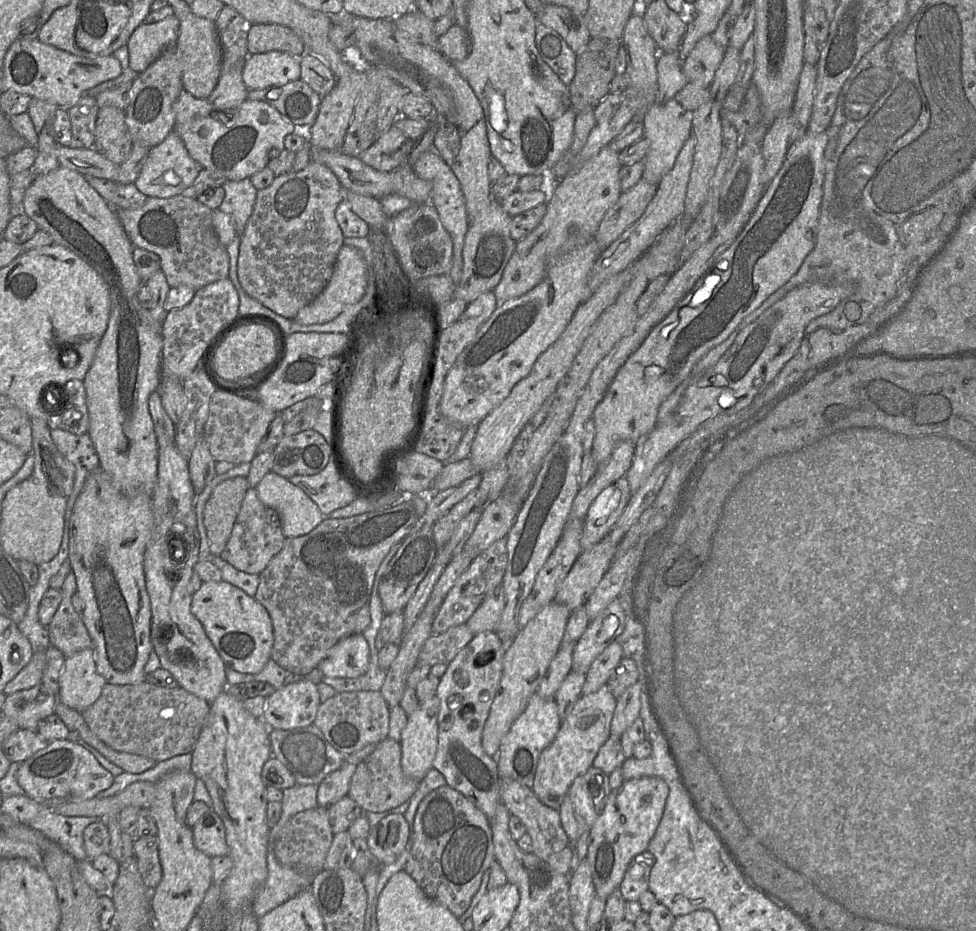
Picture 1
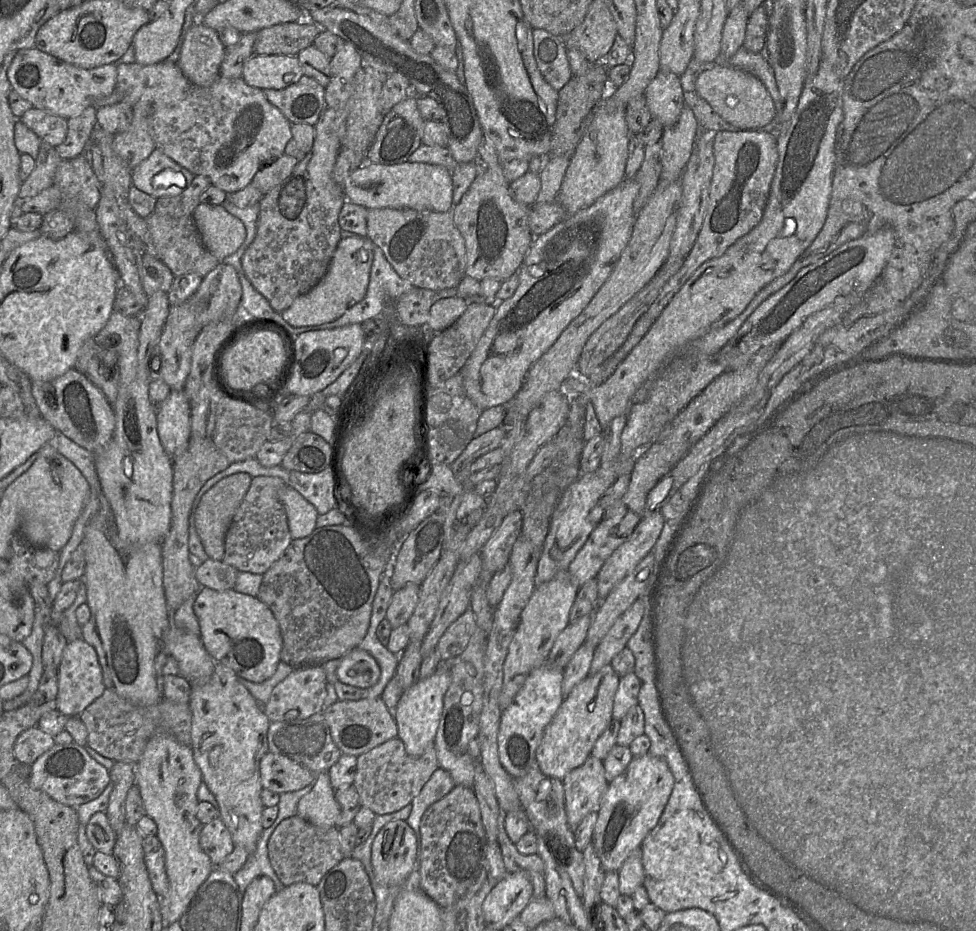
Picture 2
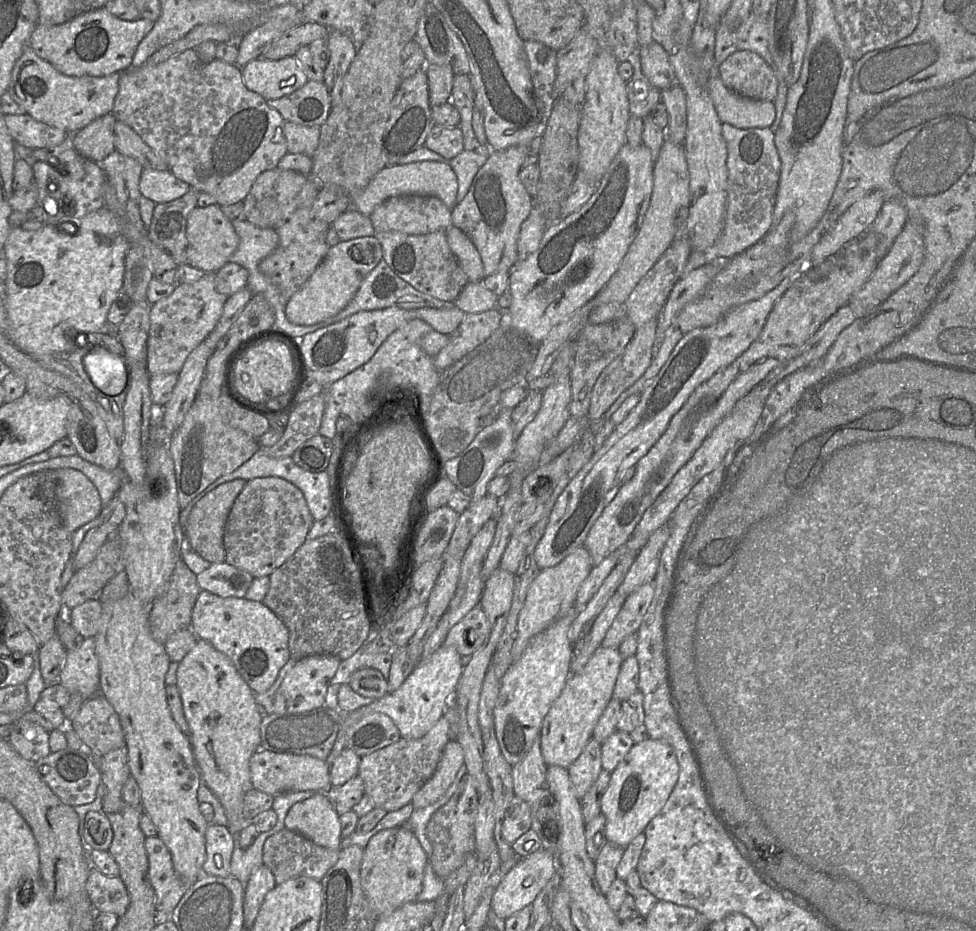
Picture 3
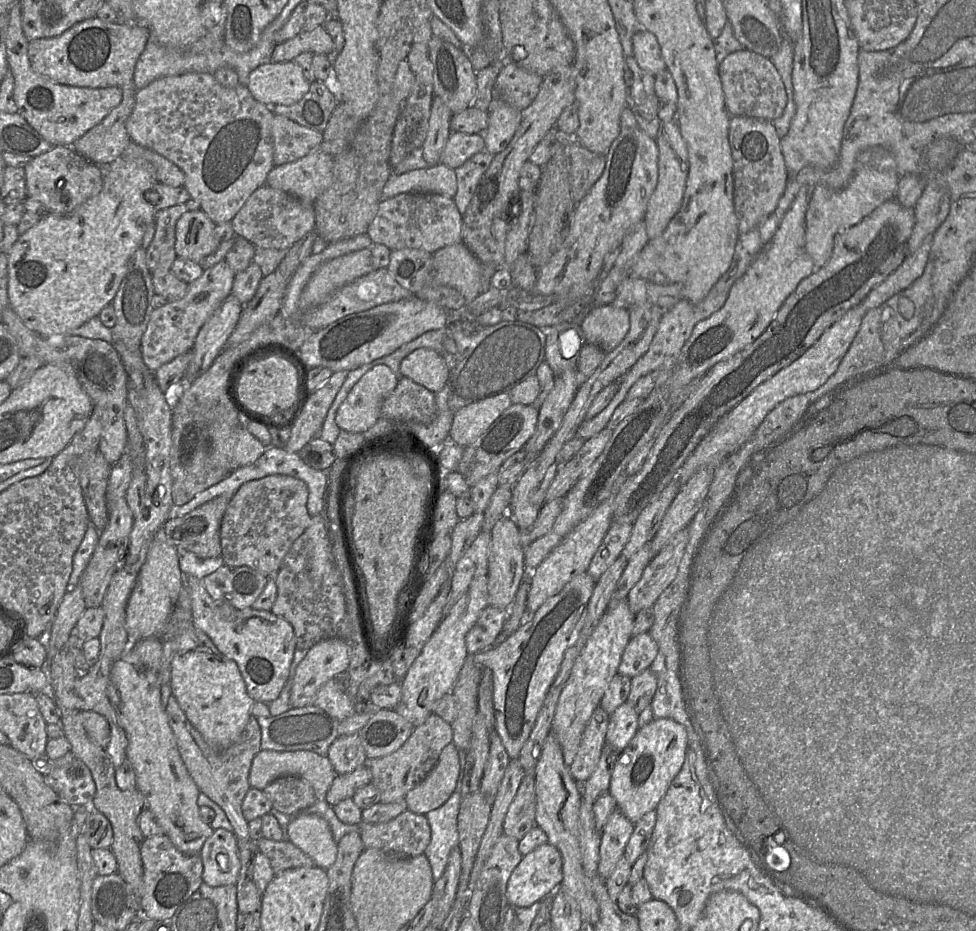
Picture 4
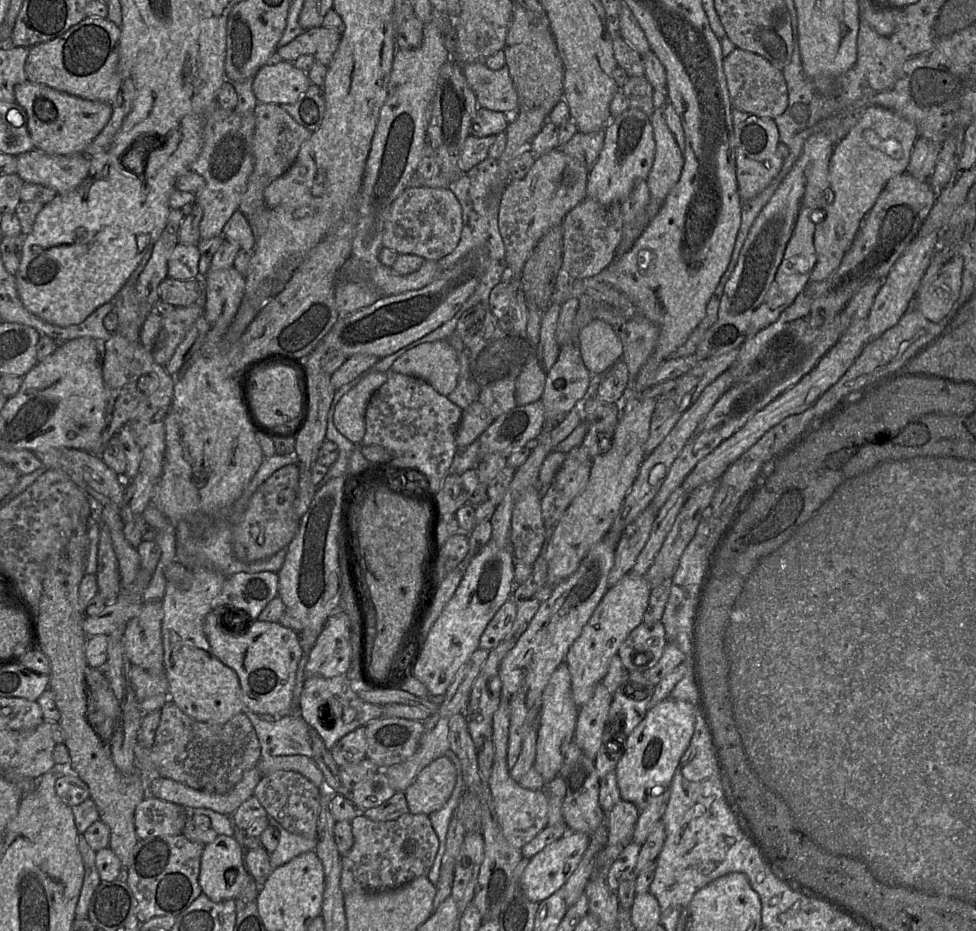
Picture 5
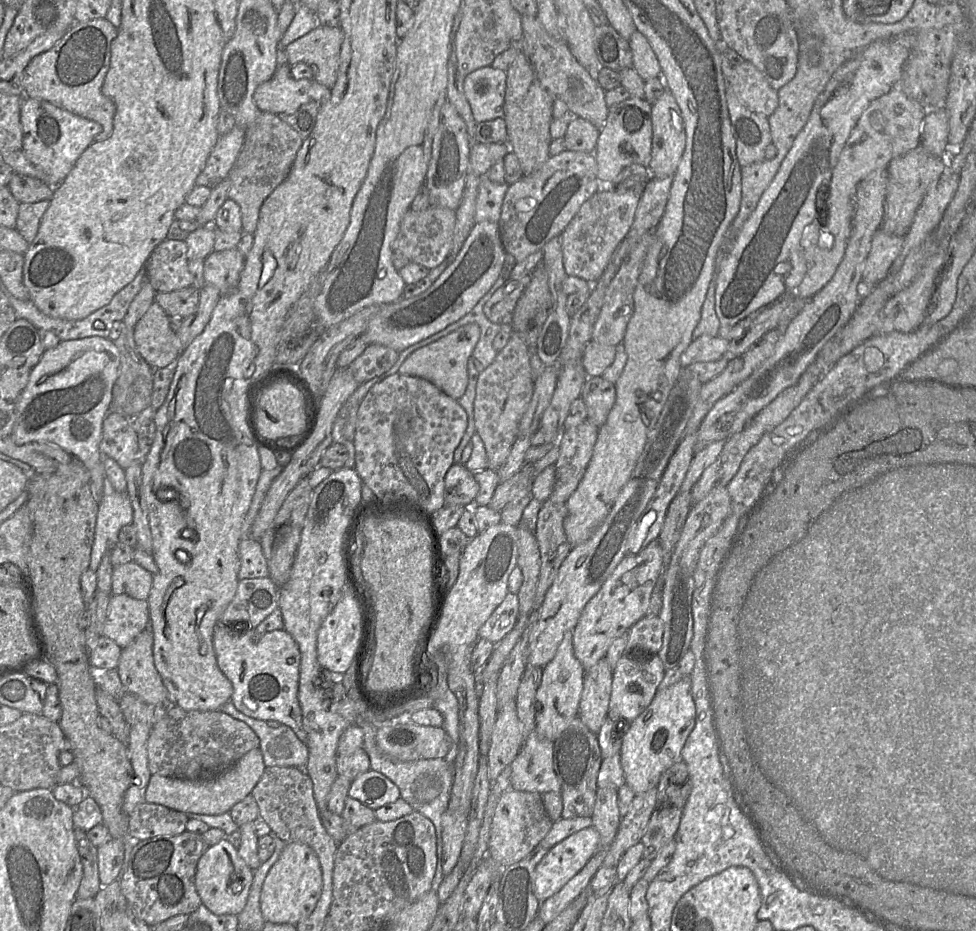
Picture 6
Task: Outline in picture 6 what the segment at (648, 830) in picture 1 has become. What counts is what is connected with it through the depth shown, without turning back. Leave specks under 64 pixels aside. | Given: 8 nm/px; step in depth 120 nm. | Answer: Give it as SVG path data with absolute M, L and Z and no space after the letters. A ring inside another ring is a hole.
M687 676L661 691L657 690L650 705L630 723L623 737L620 759L625 783L636 795L657 787L663 772L682 760L682 750L695 721L691 678Z

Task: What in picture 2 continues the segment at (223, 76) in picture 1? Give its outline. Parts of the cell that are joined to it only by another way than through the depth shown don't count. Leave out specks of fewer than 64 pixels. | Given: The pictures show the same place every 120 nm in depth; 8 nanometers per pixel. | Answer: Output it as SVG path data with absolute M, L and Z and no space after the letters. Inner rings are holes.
M242 33L239 41L225 50L220 66L220 76L236 79L242 77L245 62L255 54L256 33Z

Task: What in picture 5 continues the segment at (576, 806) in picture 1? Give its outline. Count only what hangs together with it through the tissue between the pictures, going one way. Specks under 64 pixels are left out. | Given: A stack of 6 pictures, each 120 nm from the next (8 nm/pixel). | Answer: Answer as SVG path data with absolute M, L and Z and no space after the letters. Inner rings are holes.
M601 681L596 685L590 700L579 708L574 742L594 762L608 725L611 702L612 695Z

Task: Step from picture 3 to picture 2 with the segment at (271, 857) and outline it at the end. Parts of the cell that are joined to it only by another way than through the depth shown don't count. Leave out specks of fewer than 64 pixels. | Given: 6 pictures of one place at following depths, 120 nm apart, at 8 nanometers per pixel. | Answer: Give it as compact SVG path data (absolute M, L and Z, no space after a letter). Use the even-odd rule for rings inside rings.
M298 815L284 819L276 827L268 840L267 849L271 866L285 887L301 882L317 886L324 875L344 859L339 828L319 827Z

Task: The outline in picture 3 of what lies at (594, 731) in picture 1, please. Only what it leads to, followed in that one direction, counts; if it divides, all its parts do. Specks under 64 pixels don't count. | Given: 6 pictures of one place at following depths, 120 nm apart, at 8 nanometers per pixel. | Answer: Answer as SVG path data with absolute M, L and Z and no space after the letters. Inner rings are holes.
M601 645L581 671L569 676L561 695L552 704L542 724L541 751L548 766L568 769L582 754L593 737L601 715L613 698L622 662L618 648L606 648Z

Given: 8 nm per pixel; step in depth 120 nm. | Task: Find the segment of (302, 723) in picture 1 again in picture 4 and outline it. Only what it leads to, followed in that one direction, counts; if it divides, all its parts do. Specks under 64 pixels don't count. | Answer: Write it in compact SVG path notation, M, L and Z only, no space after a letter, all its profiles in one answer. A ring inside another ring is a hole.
M339 638L312 646L295 670L290 694L292 708L313 705L319 689L337 674L347 671L349 646Z

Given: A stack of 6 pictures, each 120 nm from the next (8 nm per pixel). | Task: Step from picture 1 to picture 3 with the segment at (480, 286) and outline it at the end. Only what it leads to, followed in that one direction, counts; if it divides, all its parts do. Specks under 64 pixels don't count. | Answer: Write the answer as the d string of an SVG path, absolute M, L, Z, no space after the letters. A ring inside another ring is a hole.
M517 145L492 151L475 175L464 199L452 208L452 225L470 238L481 257L486 276L509 271L518 261L517 241L521 224L533 207L533 197L519 178L529 148L529 145Z

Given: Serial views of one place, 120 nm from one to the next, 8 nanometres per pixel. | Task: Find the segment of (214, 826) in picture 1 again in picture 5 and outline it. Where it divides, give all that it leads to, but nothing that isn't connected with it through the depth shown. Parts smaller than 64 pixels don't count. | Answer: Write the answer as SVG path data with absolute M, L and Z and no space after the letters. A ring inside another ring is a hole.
M218 835L212 843L205 845L198 879L202 893L216 903L235 900L252 879L244 863L244 854L242 845L231 836Z

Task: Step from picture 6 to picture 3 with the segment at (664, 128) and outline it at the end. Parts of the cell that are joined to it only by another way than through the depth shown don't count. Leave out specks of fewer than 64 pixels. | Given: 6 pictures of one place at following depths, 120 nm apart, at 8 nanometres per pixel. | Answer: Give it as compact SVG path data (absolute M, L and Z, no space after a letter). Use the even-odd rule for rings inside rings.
M665 138L654 163L653 189L642 225L617 271L594 297L595 307L607 303L624 304L640 280L668 248L675 238L678 223L682 224L686 218L686 208L690 203L689 181L683 145L675 144Z

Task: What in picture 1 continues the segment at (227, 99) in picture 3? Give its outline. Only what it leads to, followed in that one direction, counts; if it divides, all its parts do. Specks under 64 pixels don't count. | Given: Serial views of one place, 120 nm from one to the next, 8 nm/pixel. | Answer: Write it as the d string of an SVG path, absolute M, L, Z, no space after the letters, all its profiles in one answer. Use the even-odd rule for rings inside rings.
M184 89L174 104L174 110L174 131L183 141L190 157L201 168L233 181L250 178L261 171L270 158L285 149L285 137L301 131L276 108L258 100L244 100L226 119L227 116L216 111L207 99L196 98Z

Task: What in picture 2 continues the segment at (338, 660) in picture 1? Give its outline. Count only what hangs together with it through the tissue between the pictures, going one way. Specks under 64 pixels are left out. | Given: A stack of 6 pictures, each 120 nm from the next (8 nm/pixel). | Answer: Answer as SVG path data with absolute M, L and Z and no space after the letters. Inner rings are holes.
M355 647L341 658L336 675L344 684L368 688L377 683L380 667L367 651Z

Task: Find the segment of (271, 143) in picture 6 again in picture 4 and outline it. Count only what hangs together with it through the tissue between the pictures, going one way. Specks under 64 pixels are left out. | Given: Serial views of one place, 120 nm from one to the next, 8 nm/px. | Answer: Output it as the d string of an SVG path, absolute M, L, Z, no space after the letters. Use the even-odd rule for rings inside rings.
M275 114L271 126L271 138L275 167L294 162L319 147L323 141L323 133Z

